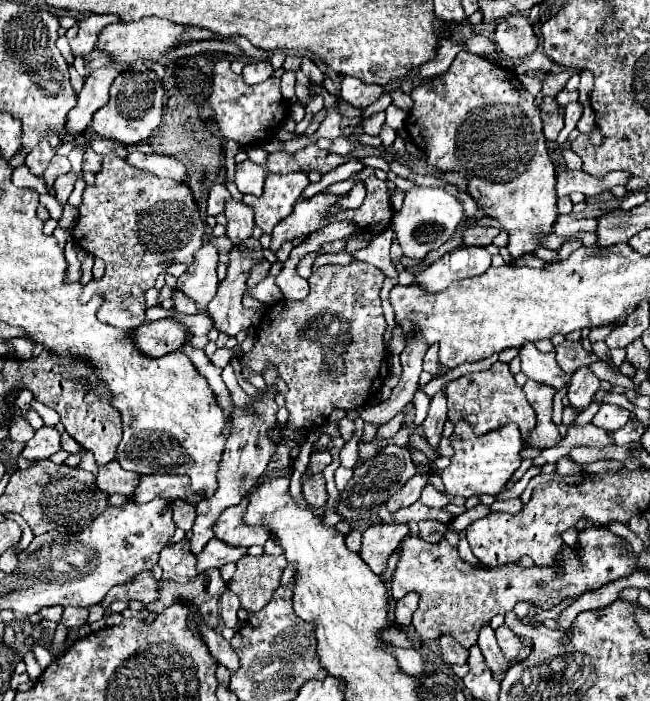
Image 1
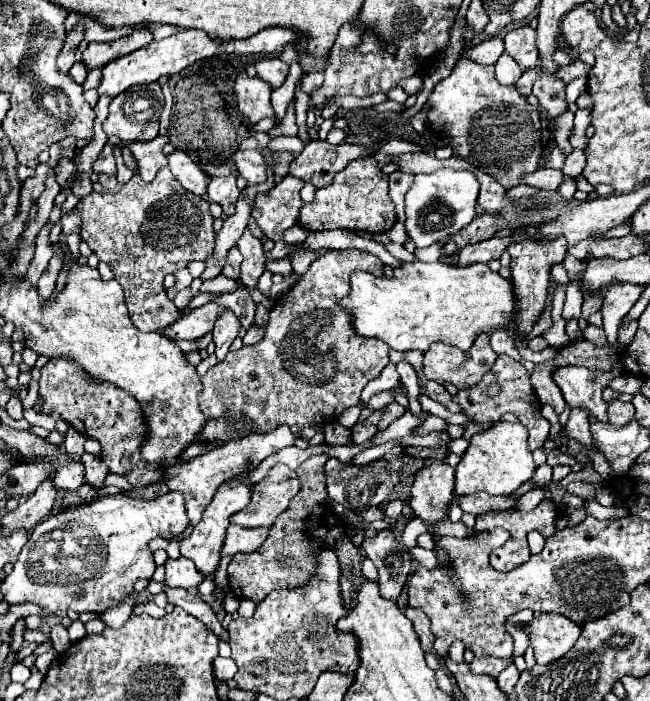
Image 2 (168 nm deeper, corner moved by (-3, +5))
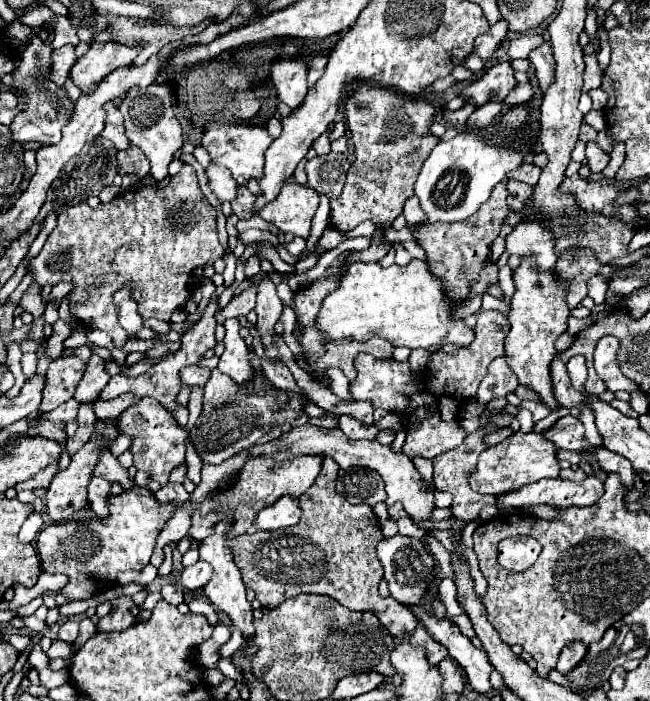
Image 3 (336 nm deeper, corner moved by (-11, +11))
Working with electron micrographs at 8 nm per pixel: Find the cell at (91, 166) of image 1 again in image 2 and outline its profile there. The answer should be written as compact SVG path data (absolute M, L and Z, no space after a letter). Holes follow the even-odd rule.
M105 144L99 158L93 162L93 172L95 174L117 174L117 166L115 166L115 156L113 156L113 144Z

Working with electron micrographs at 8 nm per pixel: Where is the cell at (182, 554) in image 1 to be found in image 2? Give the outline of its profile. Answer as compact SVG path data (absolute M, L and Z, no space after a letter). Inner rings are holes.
M179 558L179 560L167 560L165 564L167 570L167 578L165 584L169 588L191 588L203 582L203 578L199 578L199 572L195 570L195 564L187 558Z

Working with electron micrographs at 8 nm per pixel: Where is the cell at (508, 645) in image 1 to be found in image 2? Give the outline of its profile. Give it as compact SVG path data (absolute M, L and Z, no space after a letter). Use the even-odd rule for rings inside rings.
M541 614L527 624L527 632L531 636L537 664L547 666L573 648L581 634L581 626L573 626L573 622L567 622L567 618L559 614Z

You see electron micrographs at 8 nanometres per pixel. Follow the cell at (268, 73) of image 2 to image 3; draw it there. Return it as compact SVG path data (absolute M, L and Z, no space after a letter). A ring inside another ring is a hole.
M287 58L277 62L271 68L271 78L275 82L275 88L279 90L281 102L285 102L289 108L297 108L309 86L307 86L307 64L303 58Z

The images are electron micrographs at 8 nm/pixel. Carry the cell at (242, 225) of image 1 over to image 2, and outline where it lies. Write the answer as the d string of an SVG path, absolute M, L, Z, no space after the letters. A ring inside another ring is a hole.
M245 232L239 242L237 248L243 254L243 264L241 264L241 284L245 288L255 288L259 276L265 272L265 250L263 244L257 236L253 236L251 232Z

